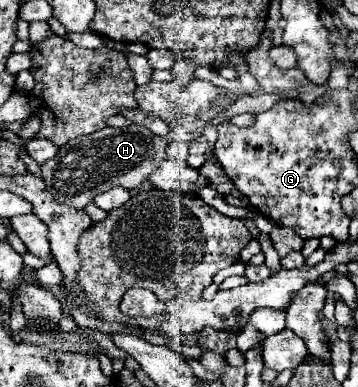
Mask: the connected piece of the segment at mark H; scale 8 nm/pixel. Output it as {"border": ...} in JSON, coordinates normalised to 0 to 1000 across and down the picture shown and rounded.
{"border":[[[369,320],[358,331],[285,331],[251,351],[223,351],[190,362],[190,372],[162,382],[156,408],[117,429],[117,455],[134,496],[168,527],[207,537],[235,537],[279,496],[318,481],[352,491],[385,486],[425,439],[436,439],[464,408],[464,367],[425,346],[413,331]]]}

